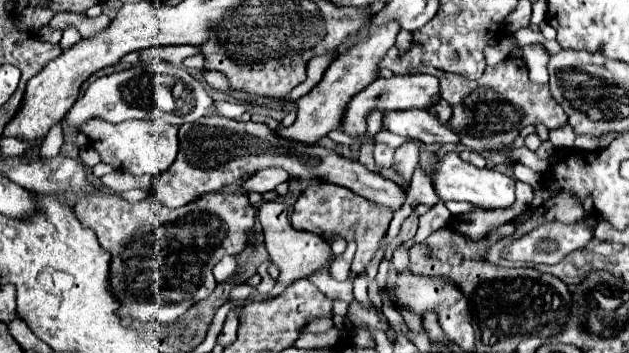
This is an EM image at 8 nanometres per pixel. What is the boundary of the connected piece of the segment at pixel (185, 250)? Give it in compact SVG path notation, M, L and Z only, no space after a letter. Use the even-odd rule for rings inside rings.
M246 177L220 193L206 193L200 201L188 203L186 207L168 209L158 201L142 199L138 203L128 203L112 193L78 193L74 211L81 223L86 223L96 231L98 241L110 253L110 291L120 303L118 317L146 321L146 307L154 309L154 319L160 323L170 323L180 319L194 303L206 299L214 287L216 279L212 275L214 265L228 255L240 255L248 245L248 233L256 223L256 211L248 203L248 195L240 189Z

